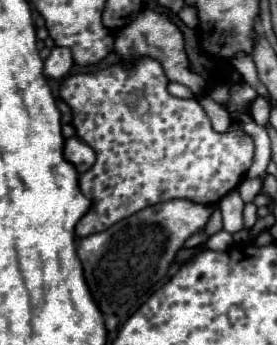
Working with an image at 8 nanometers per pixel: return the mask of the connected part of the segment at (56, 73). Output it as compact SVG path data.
M55 47L45 61L43 75L49 79L63 79L71 67L73 67L71 51L67 47Z

